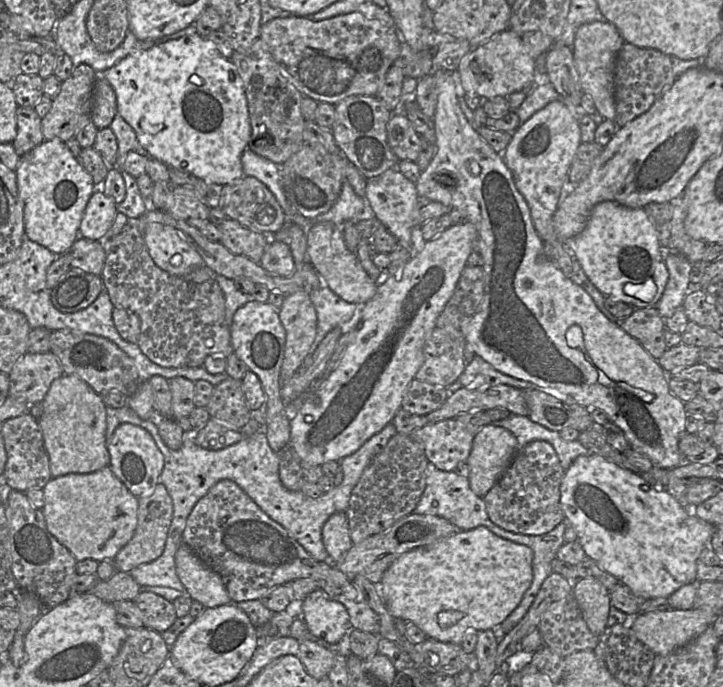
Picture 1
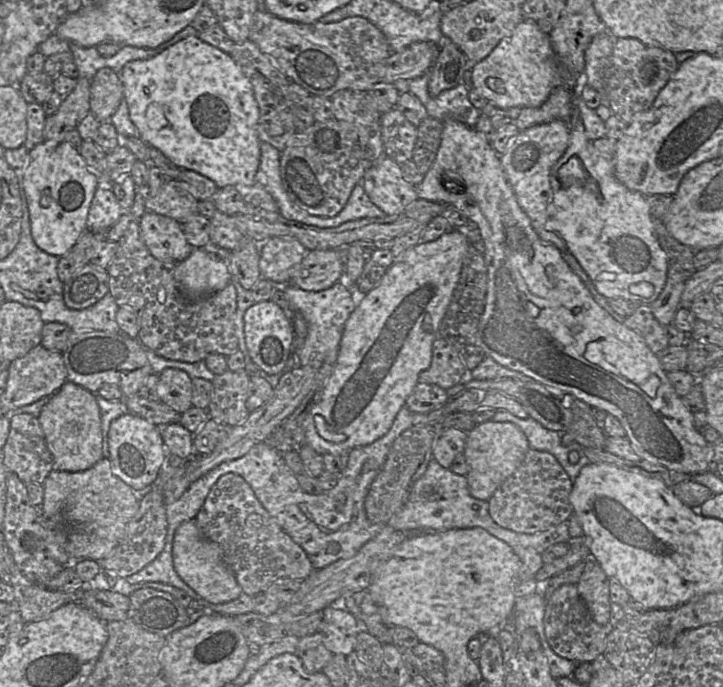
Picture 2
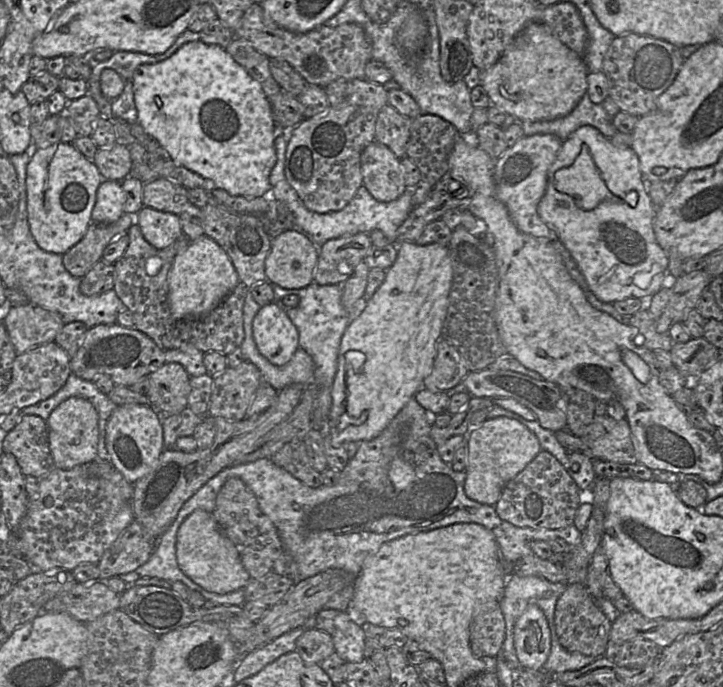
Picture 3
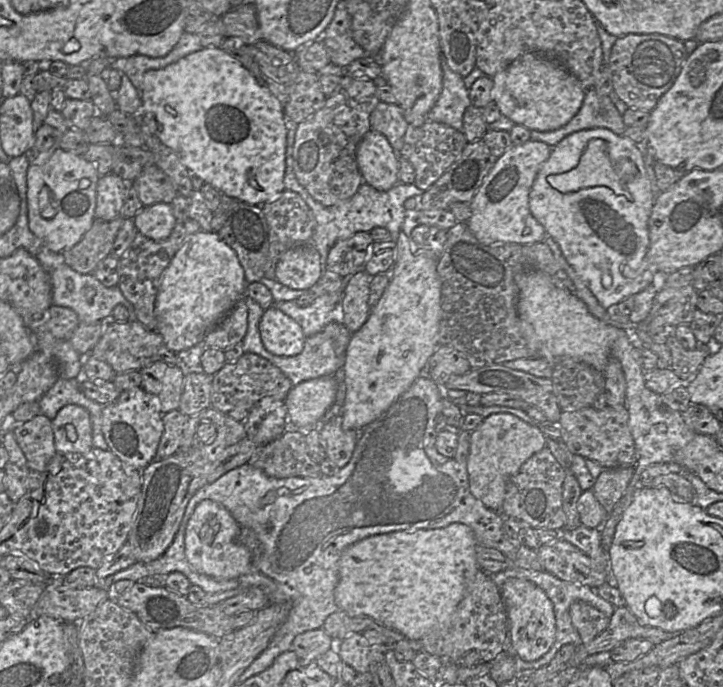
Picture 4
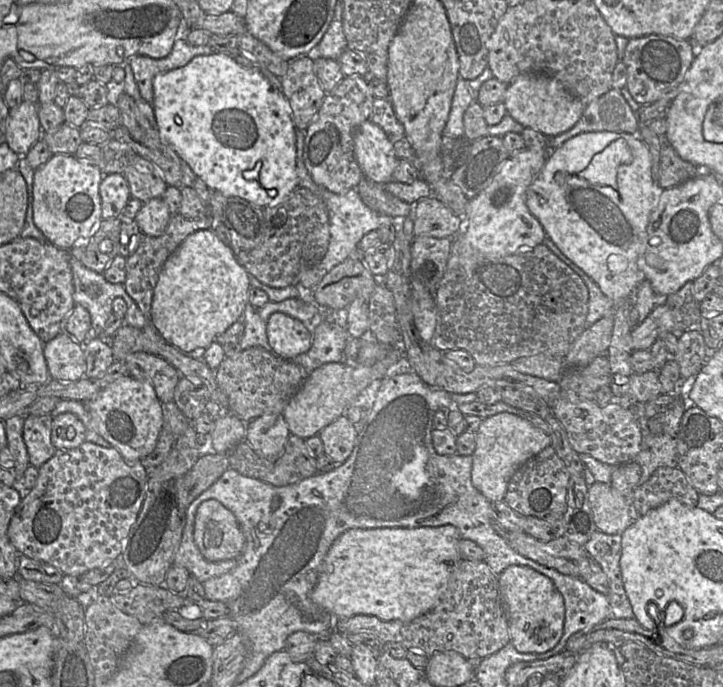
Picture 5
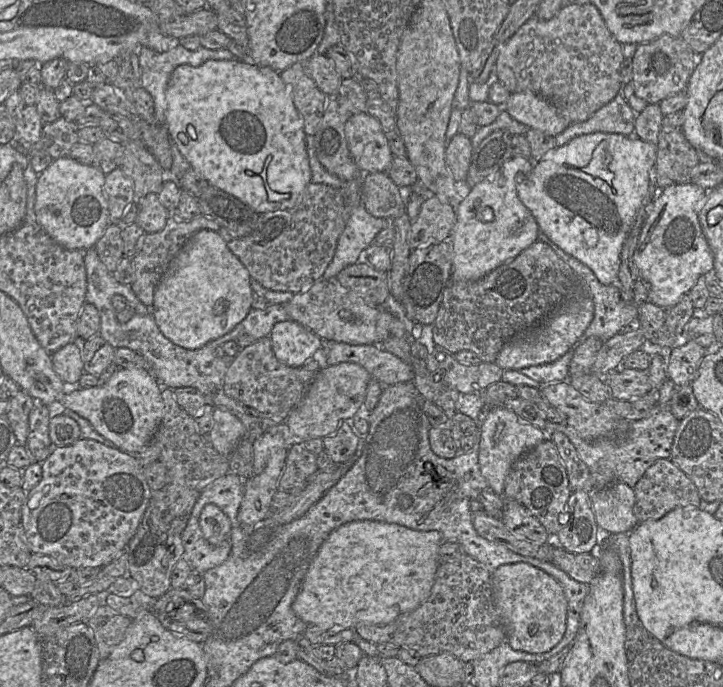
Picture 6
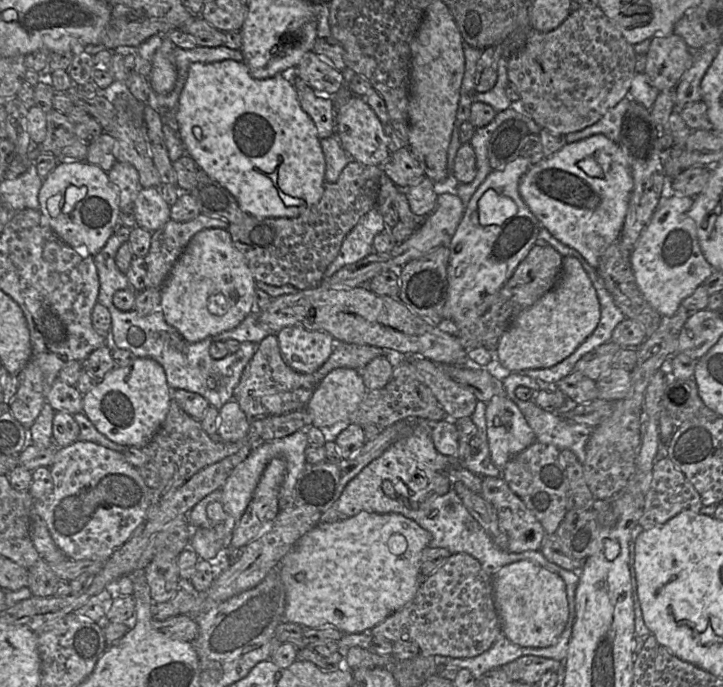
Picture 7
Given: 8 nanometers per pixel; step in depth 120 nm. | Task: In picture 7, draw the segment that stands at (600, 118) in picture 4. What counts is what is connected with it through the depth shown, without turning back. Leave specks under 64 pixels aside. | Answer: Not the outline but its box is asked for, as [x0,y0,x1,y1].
[566,97,632,144]

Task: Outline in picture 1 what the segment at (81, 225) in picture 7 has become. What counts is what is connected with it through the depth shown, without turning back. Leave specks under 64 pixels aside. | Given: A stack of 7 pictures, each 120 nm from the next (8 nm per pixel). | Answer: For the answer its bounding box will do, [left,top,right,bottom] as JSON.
[15,138,97,255]

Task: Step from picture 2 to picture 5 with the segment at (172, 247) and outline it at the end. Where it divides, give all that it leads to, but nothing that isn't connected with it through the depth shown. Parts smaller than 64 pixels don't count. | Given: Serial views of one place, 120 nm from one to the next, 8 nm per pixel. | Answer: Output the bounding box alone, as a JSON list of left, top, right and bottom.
[134,198,170,237]

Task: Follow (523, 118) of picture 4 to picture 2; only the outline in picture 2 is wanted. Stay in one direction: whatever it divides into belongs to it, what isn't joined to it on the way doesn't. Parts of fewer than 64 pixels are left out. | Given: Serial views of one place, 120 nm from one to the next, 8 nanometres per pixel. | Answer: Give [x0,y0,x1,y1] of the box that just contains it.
[471,19,577,110]

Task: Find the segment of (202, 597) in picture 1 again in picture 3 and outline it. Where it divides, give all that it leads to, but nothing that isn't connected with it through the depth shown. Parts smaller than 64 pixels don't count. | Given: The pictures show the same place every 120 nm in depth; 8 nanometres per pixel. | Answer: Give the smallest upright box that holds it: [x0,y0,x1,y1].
[176,509,251,594]

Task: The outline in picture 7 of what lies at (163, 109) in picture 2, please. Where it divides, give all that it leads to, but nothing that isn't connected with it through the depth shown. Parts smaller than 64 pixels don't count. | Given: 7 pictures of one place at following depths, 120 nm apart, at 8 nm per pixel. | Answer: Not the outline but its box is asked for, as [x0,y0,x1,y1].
[175,60,326,219]

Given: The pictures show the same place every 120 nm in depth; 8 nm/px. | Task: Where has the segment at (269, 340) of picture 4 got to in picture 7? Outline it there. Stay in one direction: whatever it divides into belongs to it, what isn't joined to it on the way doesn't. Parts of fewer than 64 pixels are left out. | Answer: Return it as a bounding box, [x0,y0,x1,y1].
[275,325,336,374]

